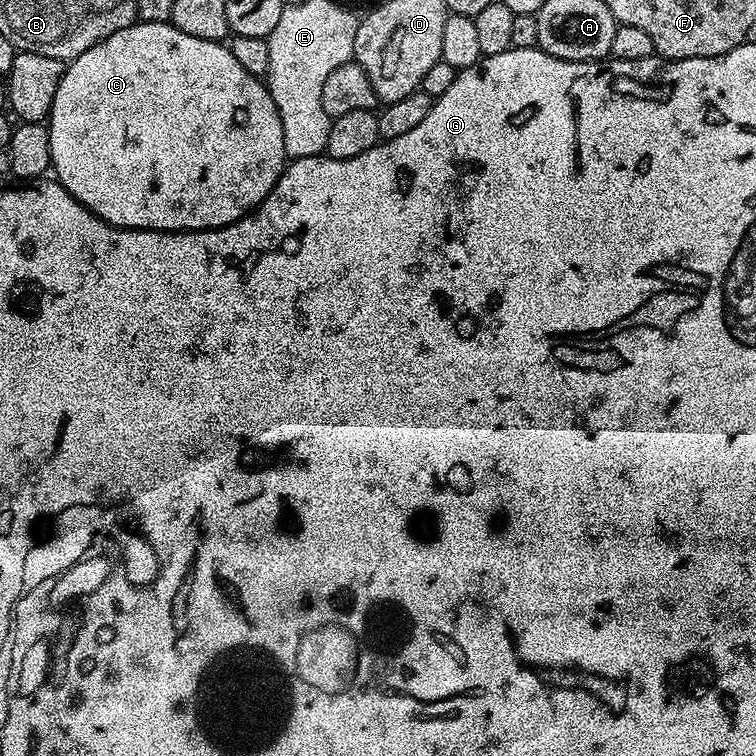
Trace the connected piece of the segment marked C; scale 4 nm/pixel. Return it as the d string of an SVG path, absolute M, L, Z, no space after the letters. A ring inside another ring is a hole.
M134 23L110 34L105 40L99 40L90 46L90 50L71 61L58 82L46 123L50 134L51 171L55 179L79 204L115 228L146 228L150 232L204 232L208 228L224 228L257 208L270 194L286 167L282 122L267 87L238 64L231 47L182 34L182 30L173 28L171 23Z

